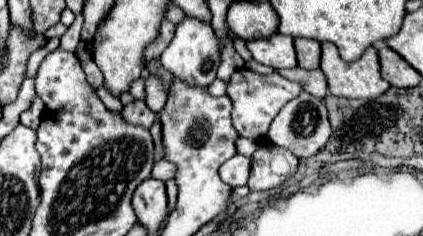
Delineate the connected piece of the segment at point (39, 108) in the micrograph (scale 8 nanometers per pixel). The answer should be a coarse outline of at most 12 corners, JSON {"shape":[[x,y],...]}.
{"shape":[[36,97],[32,109],[20,115],[20,123],[36,131],[44,103]]}

